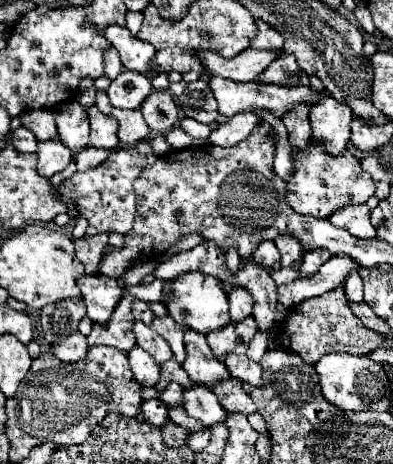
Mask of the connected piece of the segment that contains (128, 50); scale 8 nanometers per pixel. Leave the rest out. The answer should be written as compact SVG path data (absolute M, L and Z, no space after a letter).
M109 25L105 27L105 39L119 51L121 63L129 71L137 73L149 73L149 59L153 59L155 49L153 45L135 39L127 27L121 25Z

